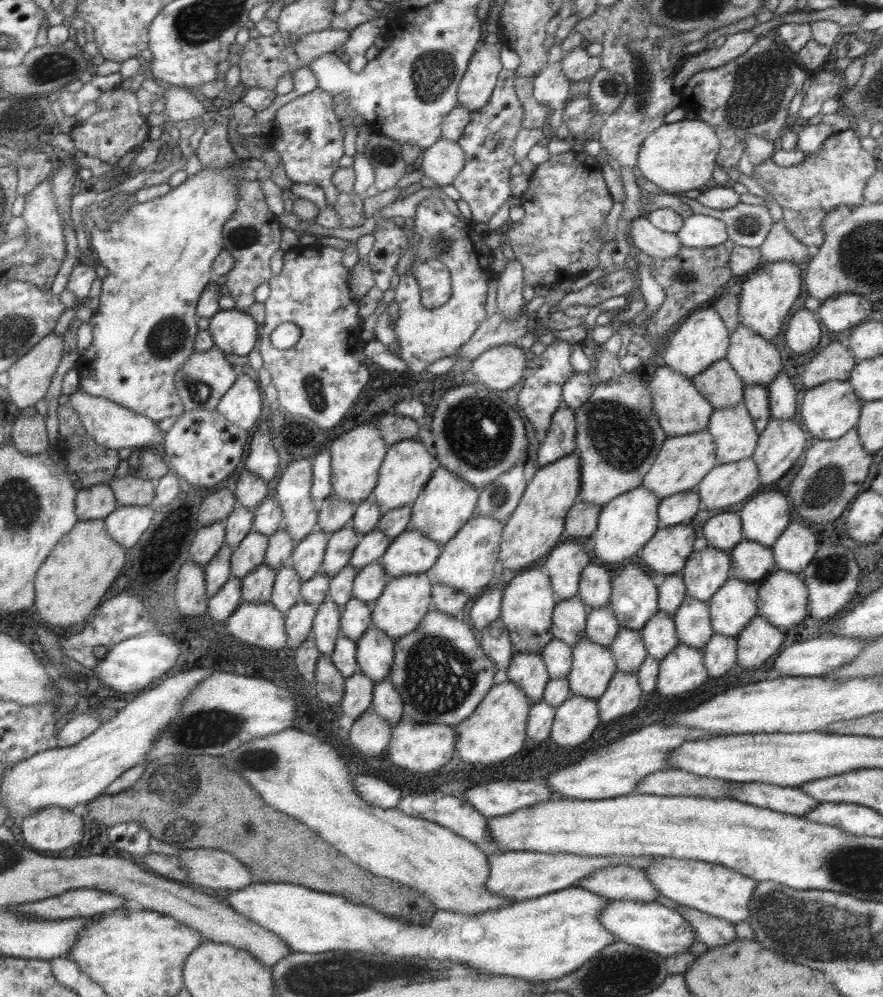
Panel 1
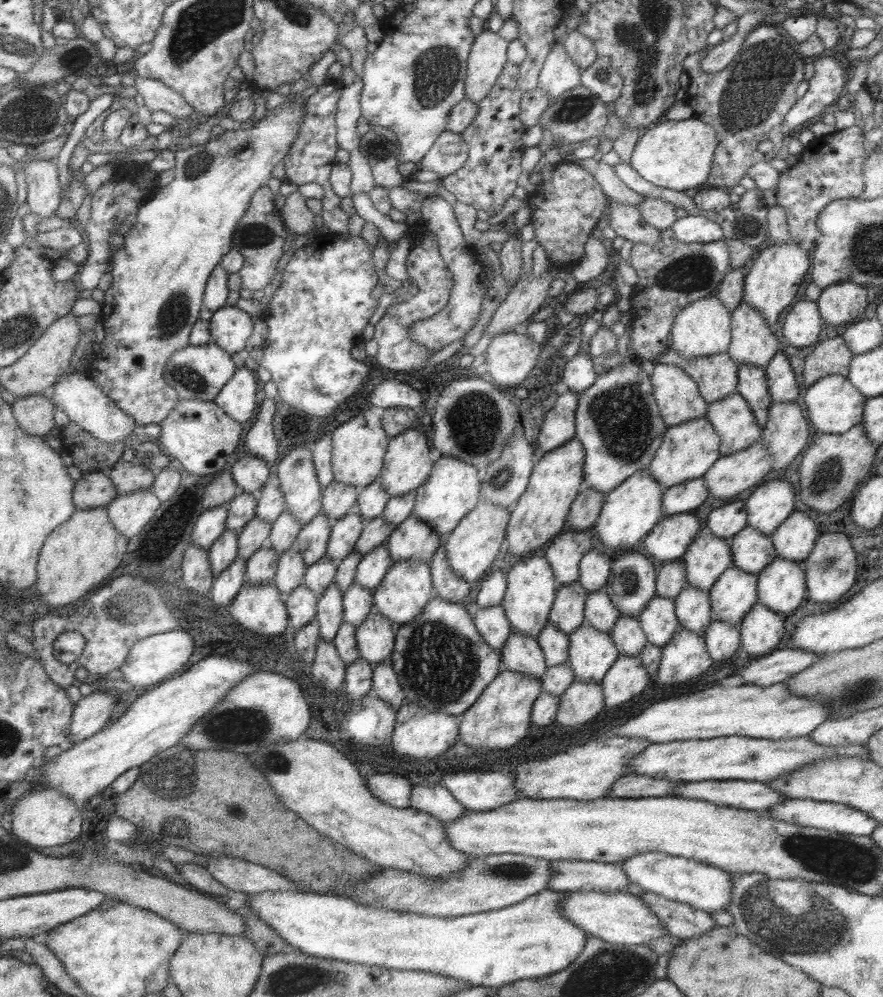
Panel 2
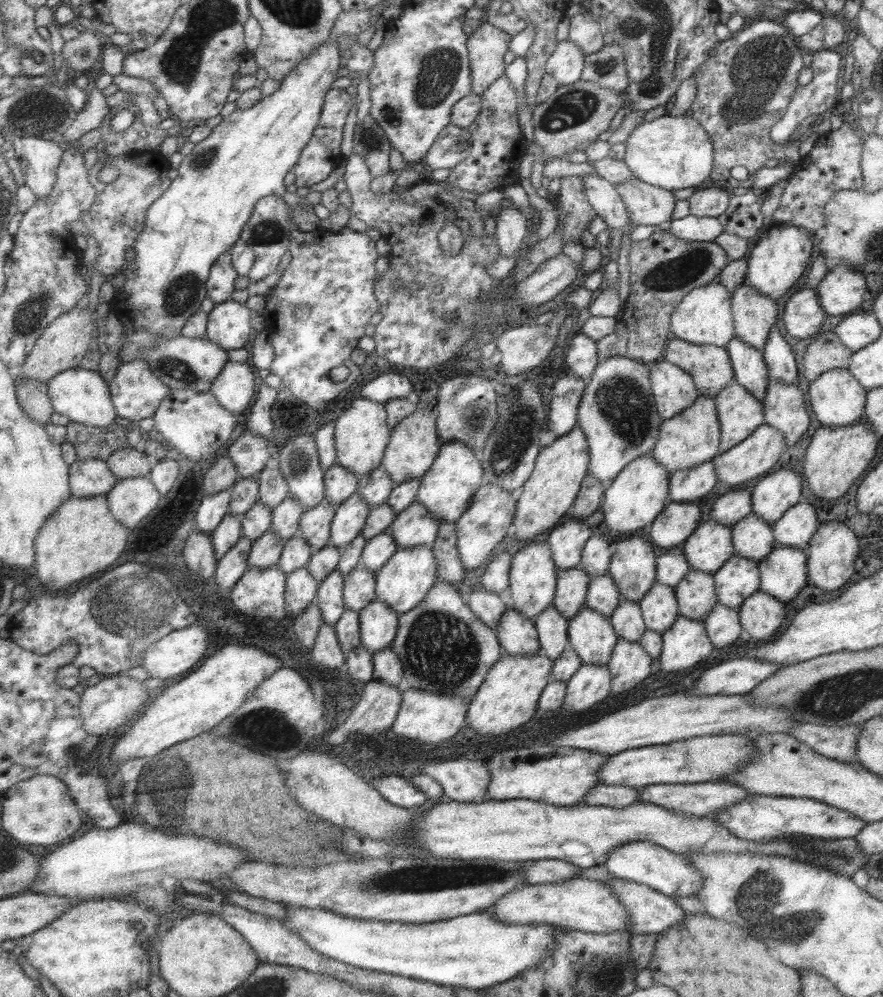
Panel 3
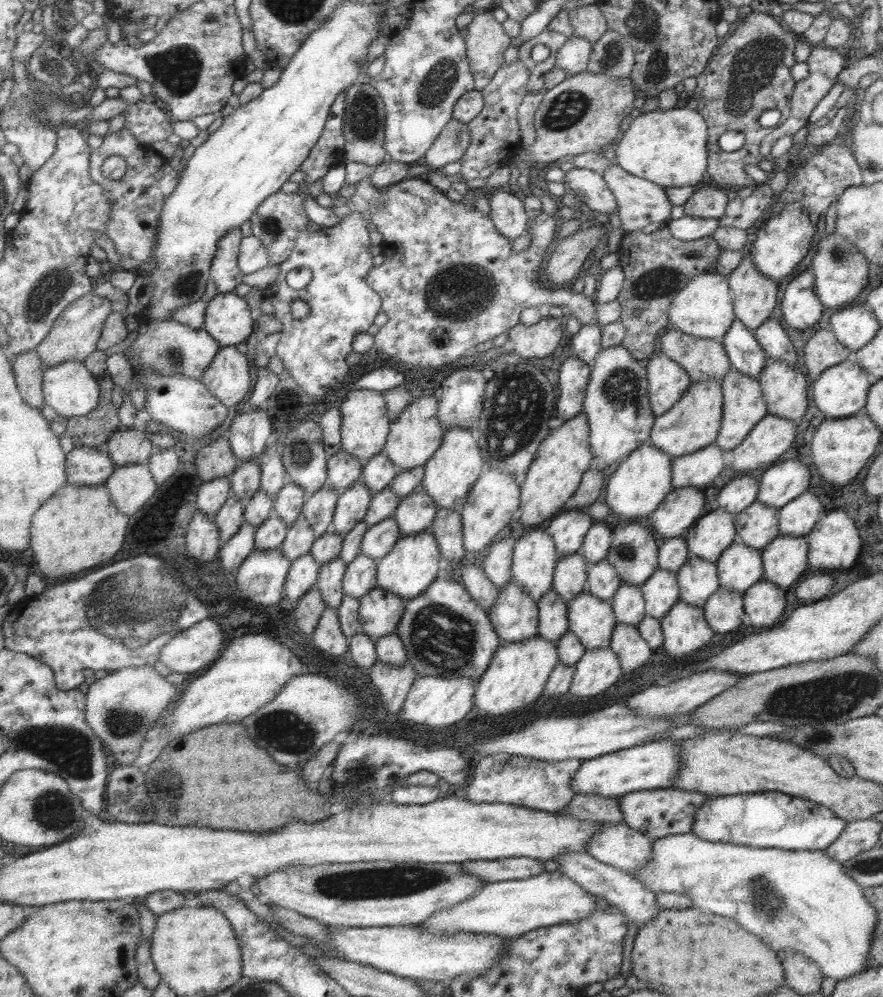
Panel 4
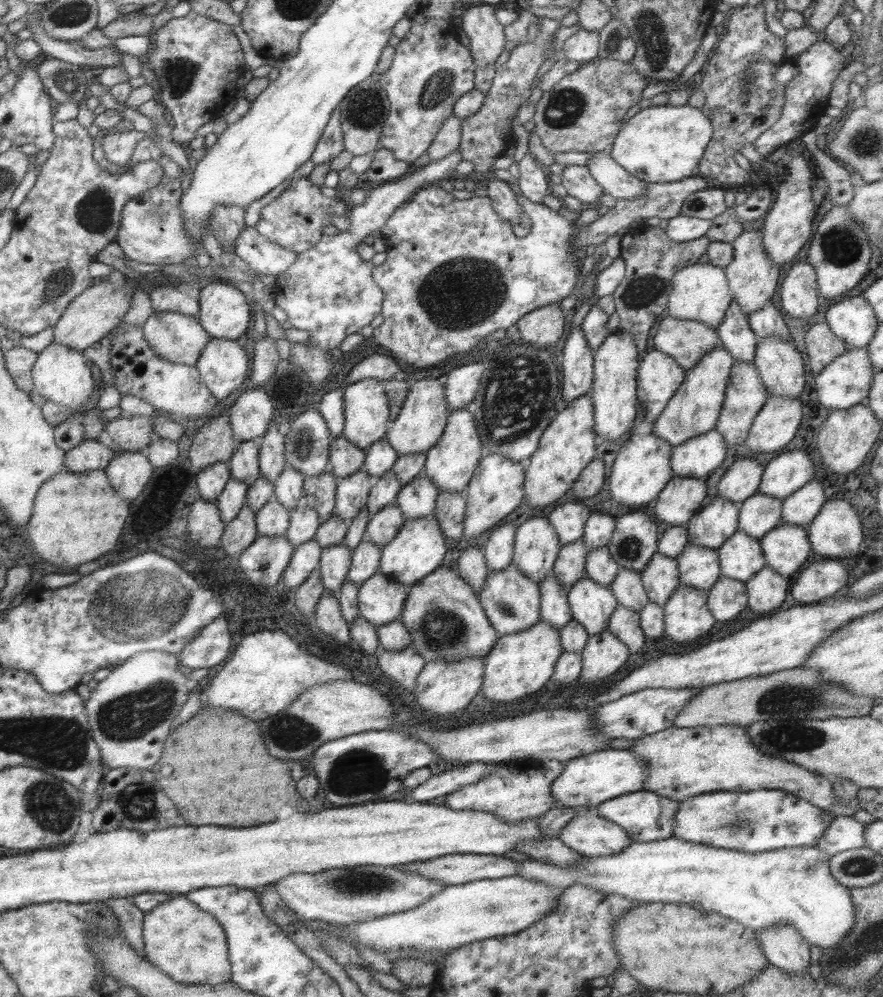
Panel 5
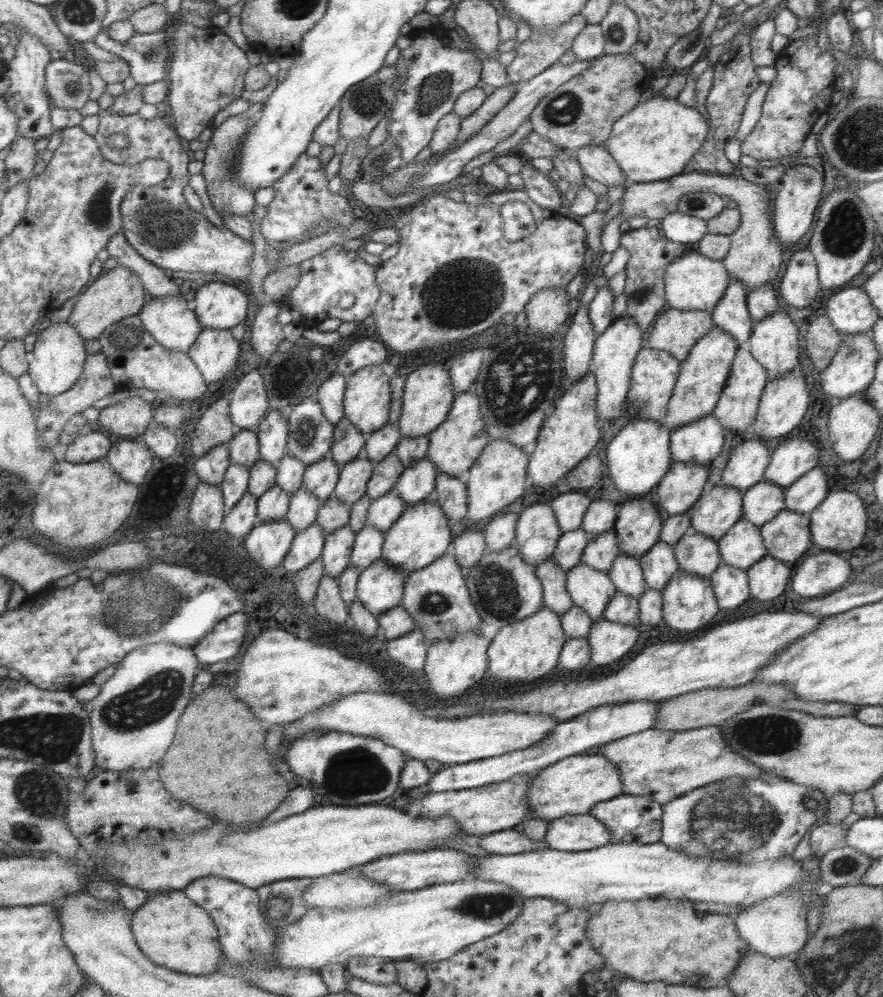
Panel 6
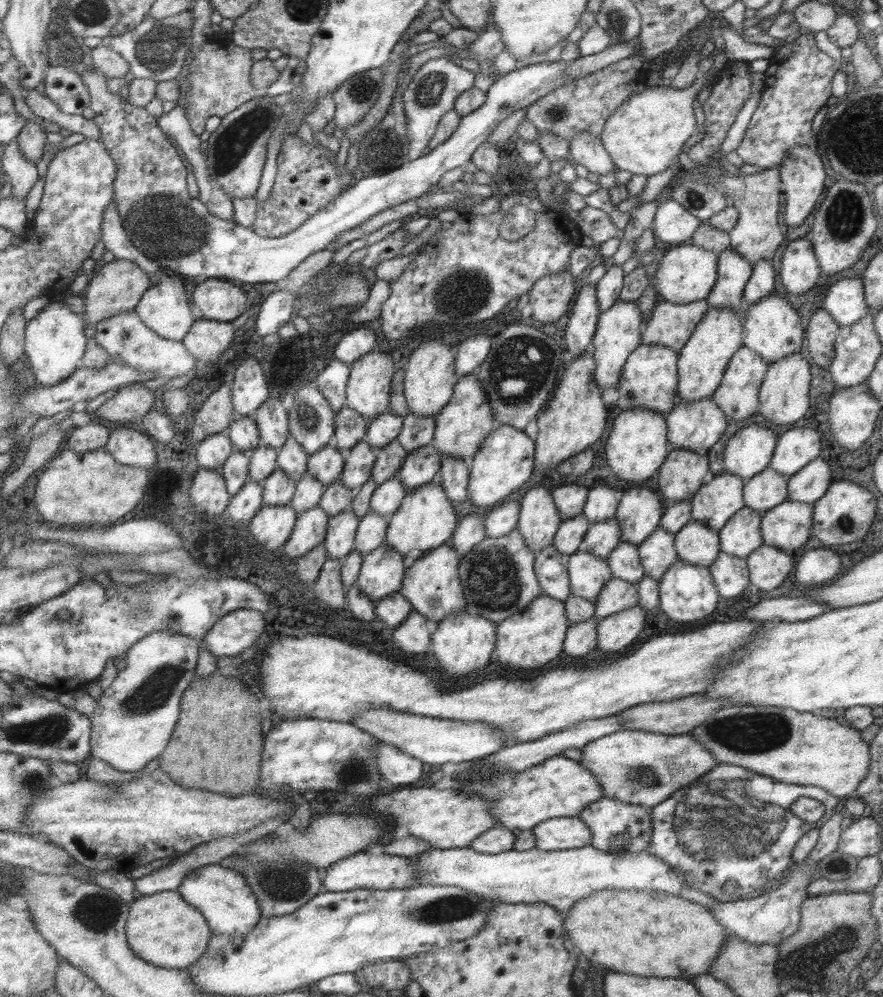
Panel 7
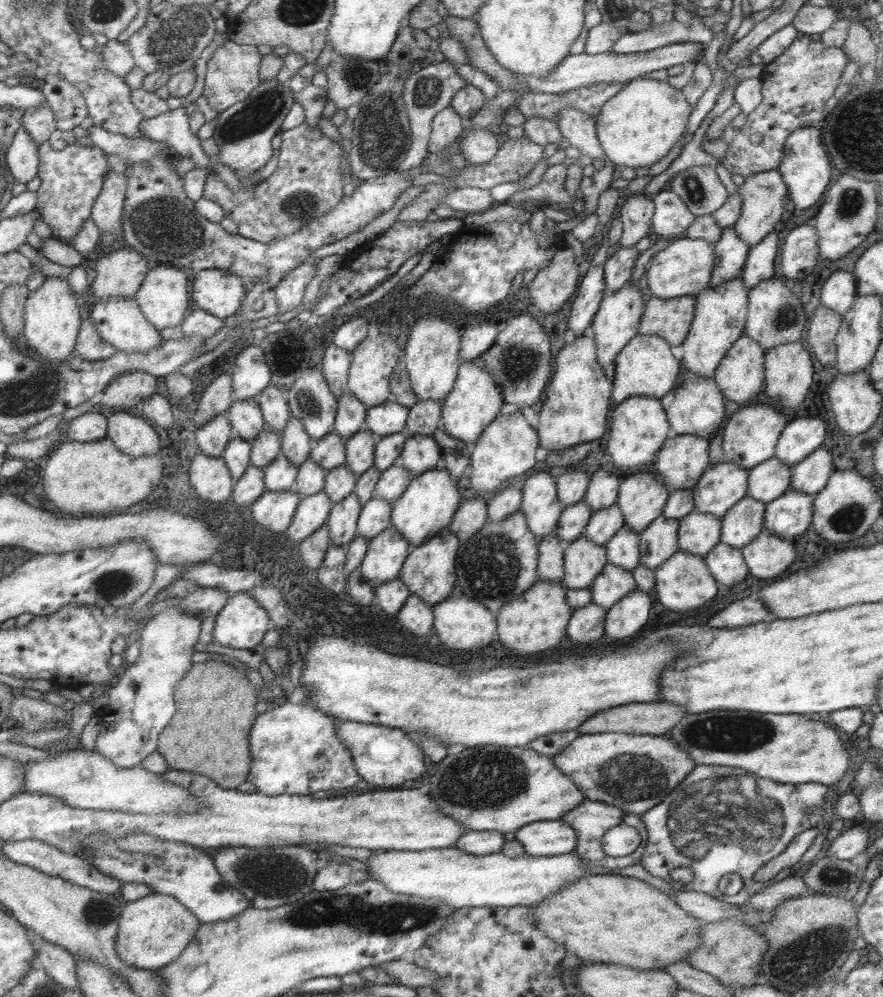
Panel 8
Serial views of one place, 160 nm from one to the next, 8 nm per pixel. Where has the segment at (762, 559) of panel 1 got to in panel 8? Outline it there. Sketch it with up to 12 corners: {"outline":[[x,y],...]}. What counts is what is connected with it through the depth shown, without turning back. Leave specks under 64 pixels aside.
{"outline":[[773,456],[748,470],[747,495],[767,504],[791,489]]}

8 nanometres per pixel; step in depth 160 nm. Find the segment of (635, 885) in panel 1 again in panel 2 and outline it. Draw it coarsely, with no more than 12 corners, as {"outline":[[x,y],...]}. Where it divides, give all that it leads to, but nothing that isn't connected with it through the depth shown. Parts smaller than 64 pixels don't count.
{"outline":[[549,862],[545,889],[626,891],[621,863]]}

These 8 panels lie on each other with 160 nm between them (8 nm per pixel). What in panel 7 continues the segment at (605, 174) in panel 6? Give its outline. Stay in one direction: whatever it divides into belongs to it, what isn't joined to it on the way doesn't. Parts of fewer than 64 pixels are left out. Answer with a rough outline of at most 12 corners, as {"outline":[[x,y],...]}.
{"outline":[[597,135],[570,138],[573,161],[599,177],[616,170]]}

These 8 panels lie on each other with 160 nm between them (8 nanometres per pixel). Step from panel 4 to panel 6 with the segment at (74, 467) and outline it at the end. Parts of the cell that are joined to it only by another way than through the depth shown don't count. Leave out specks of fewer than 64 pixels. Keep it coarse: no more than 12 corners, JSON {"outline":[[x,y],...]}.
{"outline":[[87,431],[67,446],[64,459],[88,463],[106,456],[105,434]]}

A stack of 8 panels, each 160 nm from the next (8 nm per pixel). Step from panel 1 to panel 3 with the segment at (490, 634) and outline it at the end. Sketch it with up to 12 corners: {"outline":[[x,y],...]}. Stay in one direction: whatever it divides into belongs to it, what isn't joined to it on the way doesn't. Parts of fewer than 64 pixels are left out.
{"outline":[[481,584],[472,588],[467,605],[493,630],[506,607]]}

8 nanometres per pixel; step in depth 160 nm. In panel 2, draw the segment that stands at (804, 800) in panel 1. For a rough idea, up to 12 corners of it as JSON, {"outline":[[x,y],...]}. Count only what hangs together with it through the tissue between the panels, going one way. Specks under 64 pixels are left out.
{"outline":[[765,782],[677,783],[677,798],[766,811],[787,796]]}

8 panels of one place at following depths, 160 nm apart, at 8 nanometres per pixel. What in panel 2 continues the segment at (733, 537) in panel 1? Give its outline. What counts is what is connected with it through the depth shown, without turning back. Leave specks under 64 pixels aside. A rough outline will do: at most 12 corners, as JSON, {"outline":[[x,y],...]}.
{"outline":[[741,500],[709,512],[705,530],[729,541],[747,526]]}

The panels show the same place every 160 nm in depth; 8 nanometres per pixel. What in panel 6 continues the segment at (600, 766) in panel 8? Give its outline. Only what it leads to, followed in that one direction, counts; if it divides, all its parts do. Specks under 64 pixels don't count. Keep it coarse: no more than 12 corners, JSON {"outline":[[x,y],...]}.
{"outline":[[718,725],[648,728],[598,745],[622,793],[664,805],[765,772]]}

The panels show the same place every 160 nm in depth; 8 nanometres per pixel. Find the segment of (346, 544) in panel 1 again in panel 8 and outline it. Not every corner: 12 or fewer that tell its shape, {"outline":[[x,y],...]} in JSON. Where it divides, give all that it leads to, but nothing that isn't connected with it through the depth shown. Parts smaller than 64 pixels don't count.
{"outline":[[369,430],[344,442],[344,463],[355,476],[373,466],[380,437]]}

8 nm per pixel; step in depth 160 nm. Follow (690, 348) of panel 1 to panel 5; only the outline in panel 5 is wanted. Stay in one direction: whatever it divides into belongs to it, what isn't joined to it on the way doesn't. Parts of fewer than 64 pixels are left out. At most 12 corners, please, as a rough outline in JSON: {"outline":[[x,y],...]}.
{"outline":[[724,268],[675,271],[665,314],[716,330],[733,300]]}

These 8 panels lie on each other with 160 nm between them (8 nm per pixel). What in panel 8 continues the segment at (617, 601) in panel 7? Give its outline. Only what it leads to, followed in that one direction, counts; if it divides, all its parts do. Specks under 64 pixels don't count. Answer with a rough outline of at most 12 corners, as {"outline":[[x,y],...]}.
{"outline":[[607,562],[588,589],[607,610],[635,587],[631,571]]}

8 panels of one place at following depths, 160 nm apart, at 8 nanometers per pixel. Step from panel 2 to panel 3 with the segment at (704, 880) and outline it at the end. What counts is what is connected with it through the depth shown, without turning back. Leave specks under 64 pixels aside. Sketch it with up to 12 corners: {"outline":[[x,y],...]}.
{"outline":[[647,840],[609,850],[605,870],[668,897],[694,896],[687,857]]}

